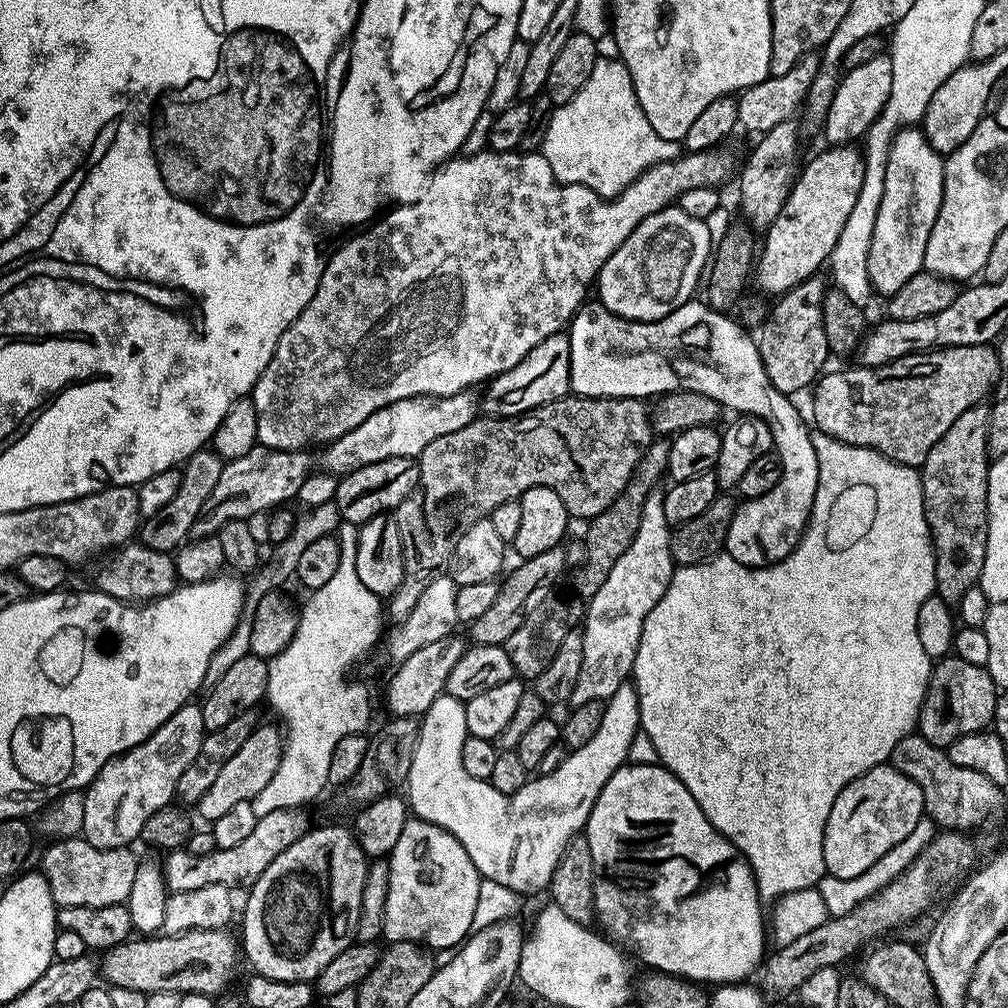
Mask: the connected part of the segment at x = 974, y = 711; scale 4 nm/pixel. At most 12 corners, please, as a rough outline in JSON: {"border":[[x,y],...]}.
{"border":[[935,661],[919,735],[947,749],[994,721],[985,666]]}

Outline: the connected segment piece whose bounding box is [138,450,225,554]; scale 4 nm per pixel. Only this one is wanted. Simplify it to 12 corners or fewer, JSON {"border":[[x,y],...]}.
{"border":[[214,450],[183,465],[174,498],[138,529],[139,543],[175,553],[189,539],[225,461]]}

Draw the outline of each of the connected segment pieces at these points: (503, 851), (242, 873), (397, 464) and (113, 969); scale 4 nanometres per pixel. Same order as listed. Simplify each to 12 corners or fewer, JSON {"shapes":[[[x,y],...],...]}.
{"shapes":[[[635,687],[509,796],[462,766],[465,701],[419,721],[411,815],[483,879],[545,891],[641,731]],[[303,807],[259,817],[238,846],[162,860],[169,893],[247,889],[309,831]],[[419,459],[361,464],[337,483],[341,521],[359,526],[417,491]],[[222,928],[109,949],[111,987],[213,998],[242,948]]]}

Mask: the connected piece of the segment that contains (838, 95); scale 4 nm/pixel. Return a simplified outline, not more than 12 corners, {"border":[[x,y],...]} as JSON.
{"border":[[892,58],[847,69],[824,119],[832,146],[867,137],[890,98]]}

